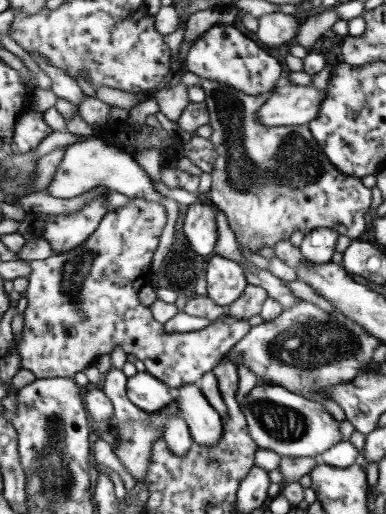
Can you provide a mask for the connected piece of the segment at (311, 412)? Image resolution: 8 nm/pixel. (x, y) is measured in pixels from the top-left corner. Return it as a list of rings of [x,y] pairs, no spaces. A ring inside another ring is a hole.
[[[257,384],[245,396],[241,412],[247,422],[247,432],[257,448],[271,450],[283,458],[321,456],[325,450],[341,442],[339,422],[327,412],[321,402],[303,398],[281,386]]]

